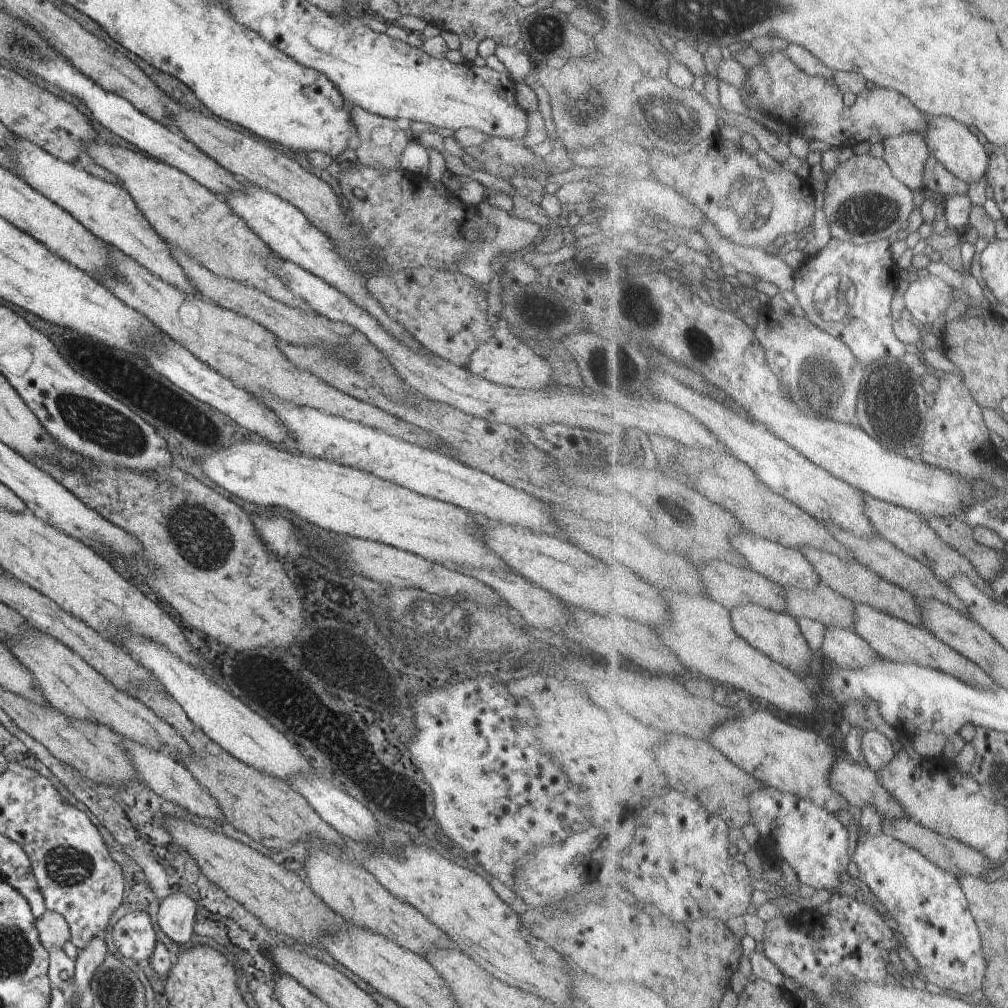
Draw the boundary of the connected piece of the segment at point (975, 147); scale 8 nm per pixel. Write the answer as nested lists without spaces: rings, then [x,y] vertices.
[[[931,116],[930,125],[925,134],[932,151],[932,156],[939,159],[951,172],[968,183],[981,180],[991,170],[993,156],[984,146],[983,136],[974,134],[972,128],[952,116]]]

